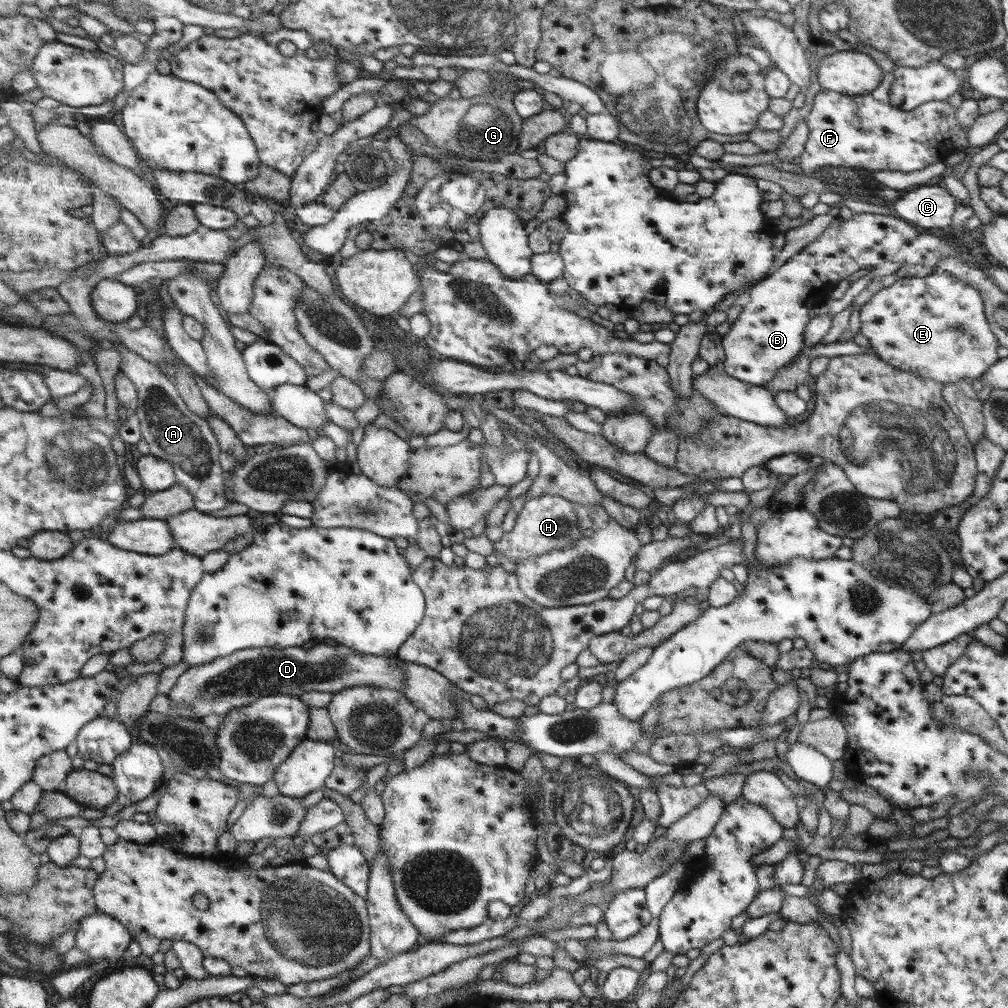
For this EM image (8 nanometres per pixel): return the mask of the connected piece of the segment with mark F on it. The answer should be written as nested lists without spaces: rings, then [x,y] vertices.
[[[892,72],[884,73],[880,86],[866,95],[848,96],[831,90],[820,89],[814,97],[810,113],[805,118],[809,126],[809,138],[804,152],[793,158],[796,164],[796,176],[810,176],[815,171],[826,167],[861,167],[869,171],[890,170],[894,172],[914,172],[922,170],[935,162],[941,161],[968,146],[968,133],[959,127],[954,116],[956,108],[947,100],[930,101],[918,106],[914,110],[900,110],[890,101],[890,89],[895,82]]]

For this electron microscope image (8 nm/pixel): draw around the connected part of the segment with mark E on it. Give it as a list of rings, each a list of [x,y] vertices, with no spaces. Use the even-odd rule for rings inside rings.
[[[935,267],[926,277],[899,278],[894,284],[876,292],[868,302],[858,308],[861,320],[859,333],[866,336],[878,359],[889,366],[916,374],[924,380],[930,378],[940,384],[956,384],[981,379],[996,364],[998,339],[987,321],[982,293],[969,283],[948,271]]]

